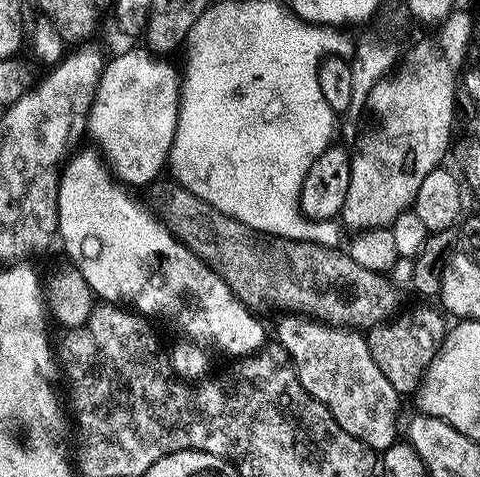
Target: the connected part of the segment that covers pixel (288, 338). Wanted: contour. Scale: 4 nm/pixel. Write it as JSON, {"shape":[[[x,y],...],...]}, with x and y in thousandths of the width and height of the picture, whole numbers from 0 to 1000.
{"shape":[[[598,656],[592,662],[573,686],[573,702],[583,723],[598,734],[596,751],[604,767],[615,771],[615,788],[633,816],[669,841],[677,857],[685,857],[694,883],[702,883],[719,908],[750,920],[775,948],[796,950],[819,935],[827,927],[829,912],[823,910],[835,904],[835,883],[831,891],[829,878],[835,830],[819,816],[819,807],[810,807],[810,799],[802,799],[802,782],[785,774],[785,757],[777,757],[777,740],[769,740],[763,709],[746,692],[692,681],[631,656]]]}

